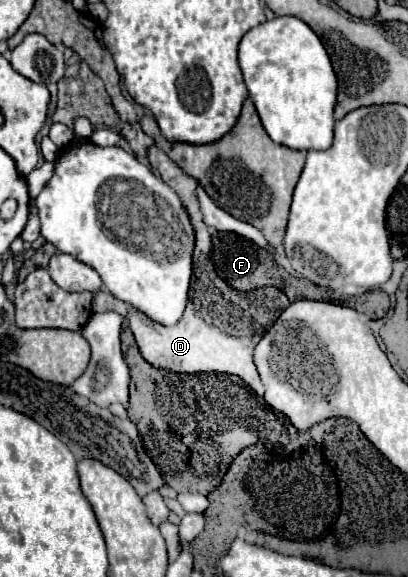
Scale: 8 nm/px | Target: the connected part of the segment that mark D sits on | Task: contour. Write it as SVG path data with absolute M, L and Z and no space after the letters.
M150 146L146 150L146 156L148 156L150 166L156 168L160 172L162 180L180 196L186 212L190 214L190 222L194 228L196 244L194 244L194 254L192 254L192 280L190 280L186 310L178 324L164 326L164 324L150 320L144 312L132 308L130 304L114 298L112 294L108 294L104 290L94 292L92 310L94 312L116 310L124 318L128 318L130 330L138 342L140 354L152 366L172 370L172 372L186 372L186 374L198 374L198 372L234 374L234 376L240 376L244 382L248 382L254 388L254 392L262 396L264 388L262 388L260 376L256 372L256 366L252 362L252 350L258 344L258 340L262 338L262 332L266 332L266 328L270 328L270 324L278 318L278 312L282 312L282 308L286 308L288 298L284 296L282 290L272 288L272 286L256 288L250 292L238 292L232 286L228 286L216 274L216 270L210 262L212 242L210 242L208 226L202 220L200 202L196 198L198 180L188 176L158 146Z

